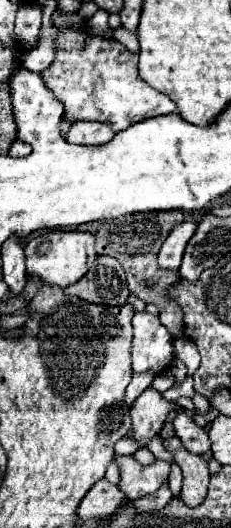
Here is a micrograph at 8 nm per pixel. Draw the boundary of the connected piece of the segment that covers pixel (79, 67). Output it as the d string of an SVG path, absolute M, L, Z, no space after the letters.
M58 31L56 59L46 71L42 71L42 79L64 103L64 115L68 121L102 121L114 131L122 131L138 121L176 111L170 97L142 81L138 75L138 55L130 53L114 39L108 41L84 31Z

